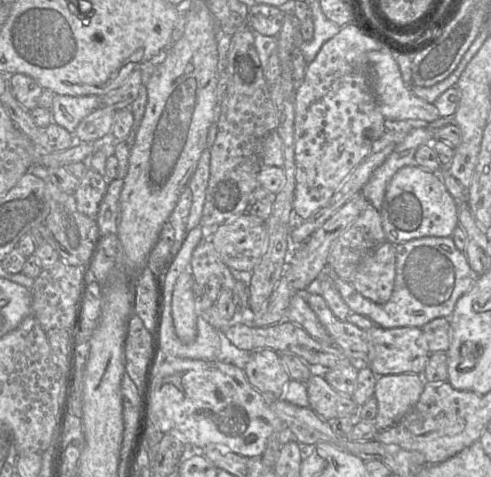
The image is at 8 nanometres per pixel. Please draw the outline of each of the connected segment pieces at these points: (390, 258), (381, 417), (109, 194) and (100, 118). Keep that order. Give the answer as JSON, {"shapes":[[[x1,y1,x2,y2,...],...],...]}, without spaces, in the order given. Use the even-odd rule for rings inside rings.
{"shapes":[[[386,240,363,258,351,284,365,298,384,304,392,295,395,276,396,245]],[[387,374,378,377,374,397,378,402,375,424,385,430,397,423,418,402,425,386,422,375]],[[116,178,108,182,96,217,100,236,117,234,120,215,119,198,122,188,123,180,121,179]],[[100,106,86,116,77,126,73,135,76,143,94,142,112,130,116,111,111,107]]]}

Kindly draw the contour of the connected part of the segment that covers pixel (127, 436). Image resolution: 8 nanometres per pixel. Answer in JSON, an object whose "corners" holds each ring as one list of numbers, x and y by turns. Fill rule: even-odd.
{"corners":[[124,373,121,381,121,394,123,401,123,420,124,420,124,433,123,433,123,442,120,452,120,460,131,459,132,451,136,439,138,437,140,426,141,426,141,408,142,408,142,400,141,400,141,389,138,390,136,384,130,378,127,373]]}

